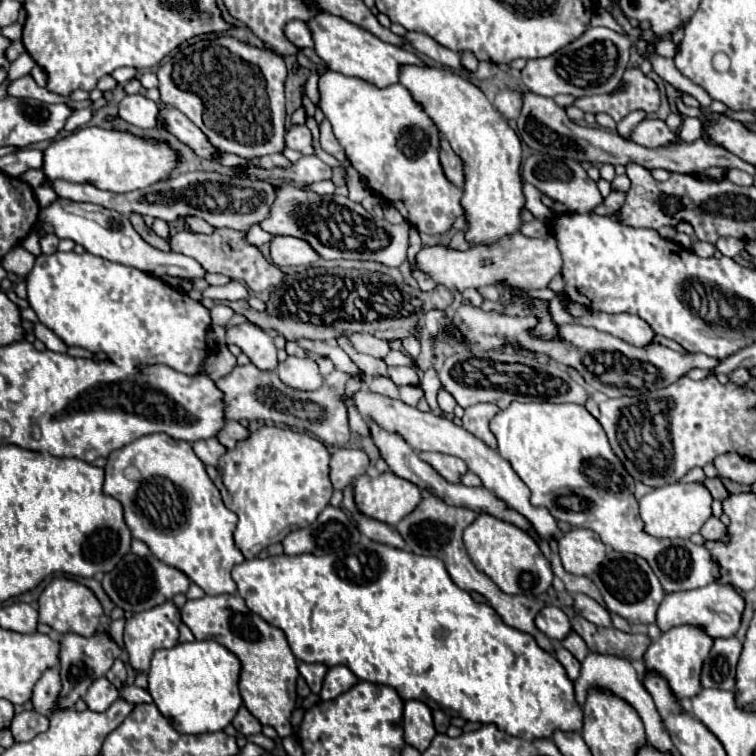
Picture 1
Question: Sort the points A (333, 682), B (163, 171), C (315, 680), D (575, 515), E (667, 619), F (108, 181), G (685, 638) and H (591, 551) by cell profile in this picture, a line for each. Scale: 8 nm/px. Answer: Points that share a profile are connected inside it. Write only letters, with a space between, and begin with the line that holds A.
A
B F
C
D
E
G
H

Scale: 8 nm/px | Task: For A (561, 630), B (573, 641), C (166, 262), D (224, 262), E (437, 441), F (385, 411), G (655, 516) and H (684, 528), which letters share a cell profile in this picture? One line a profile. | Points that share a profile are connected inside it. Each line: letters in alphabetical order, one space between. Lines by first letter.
A
B
C
D
E F
G H

